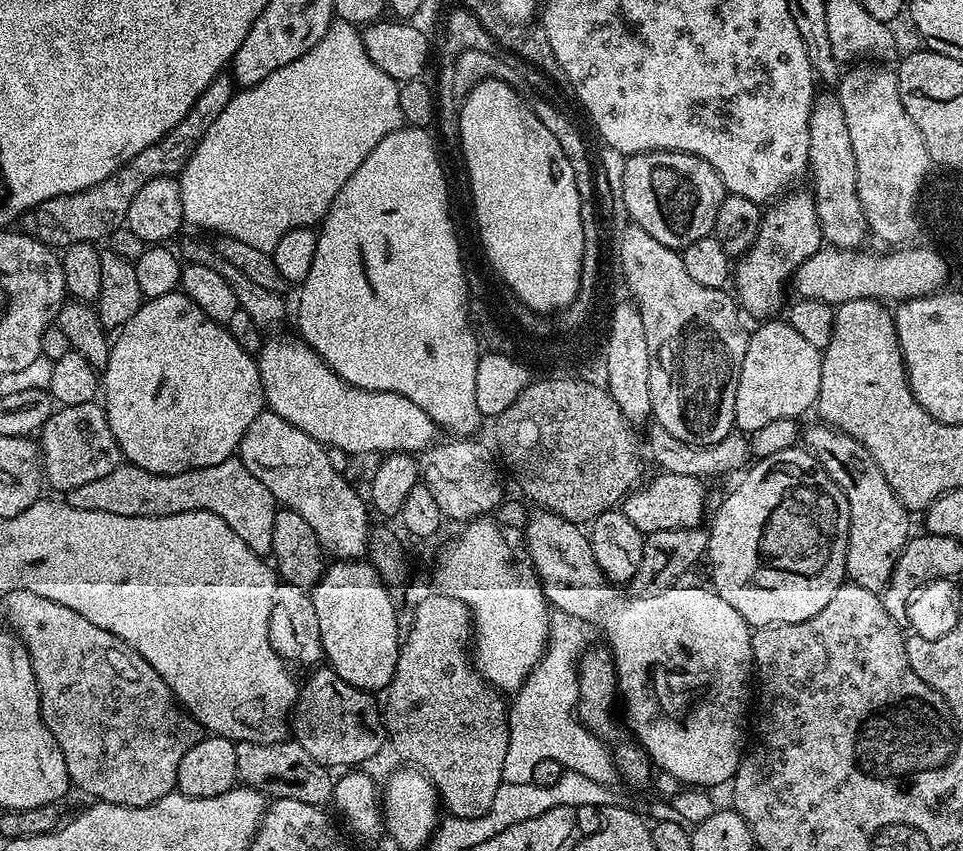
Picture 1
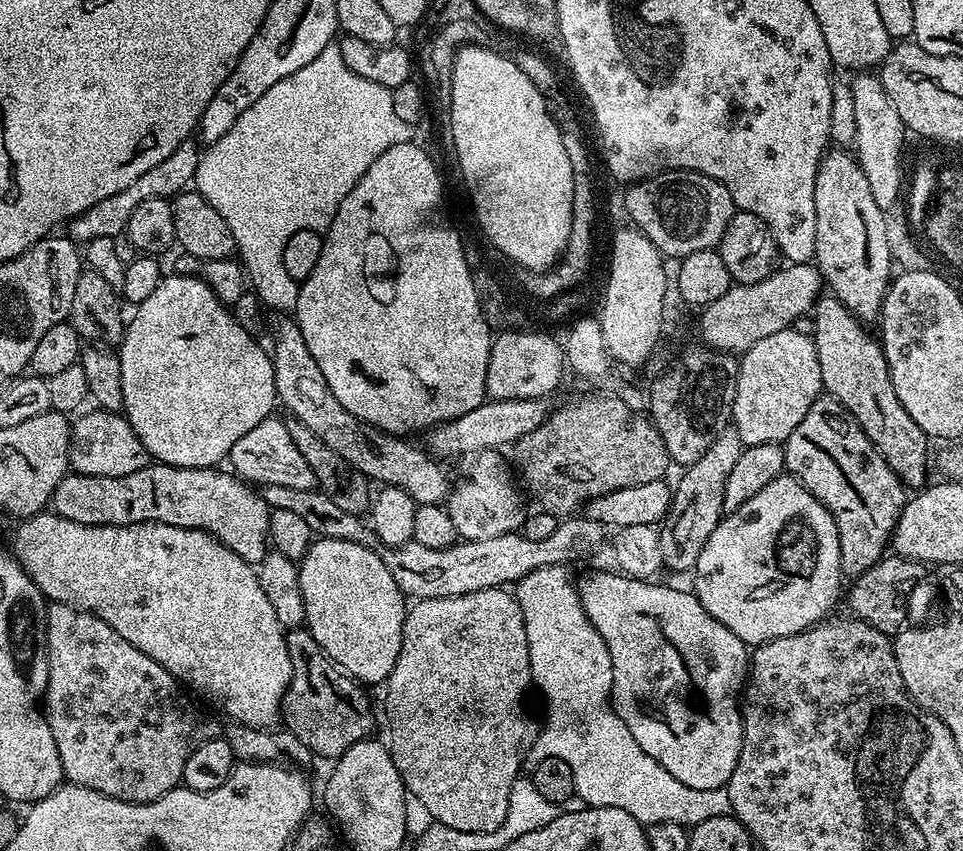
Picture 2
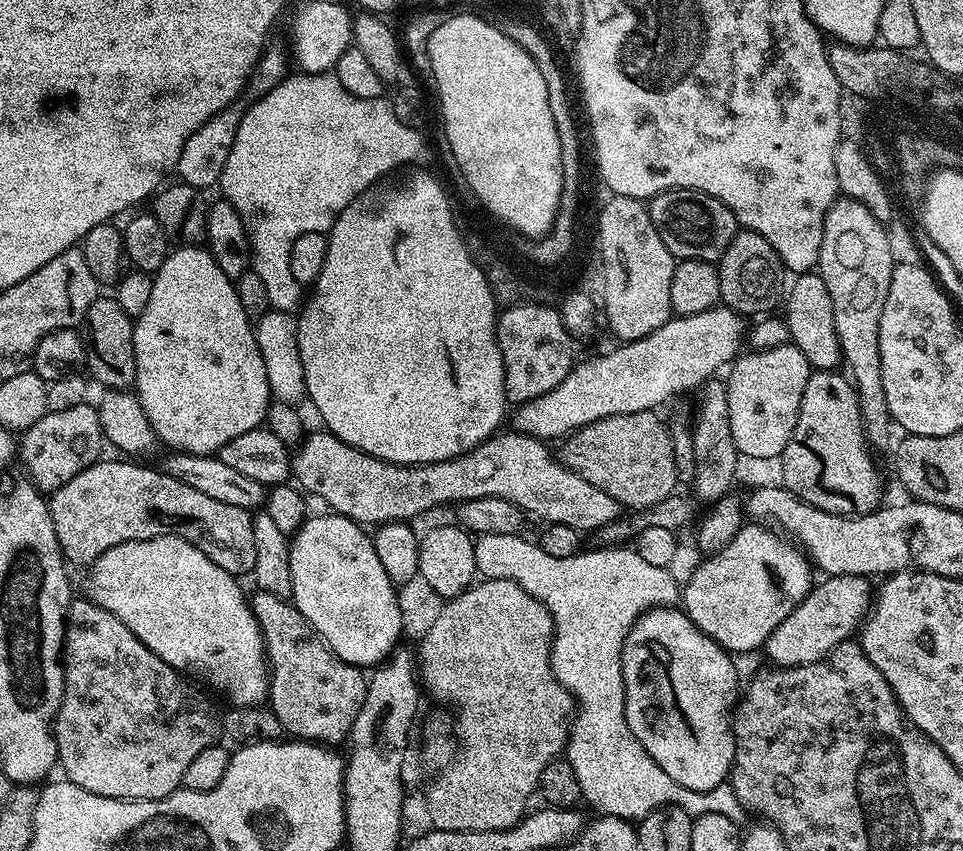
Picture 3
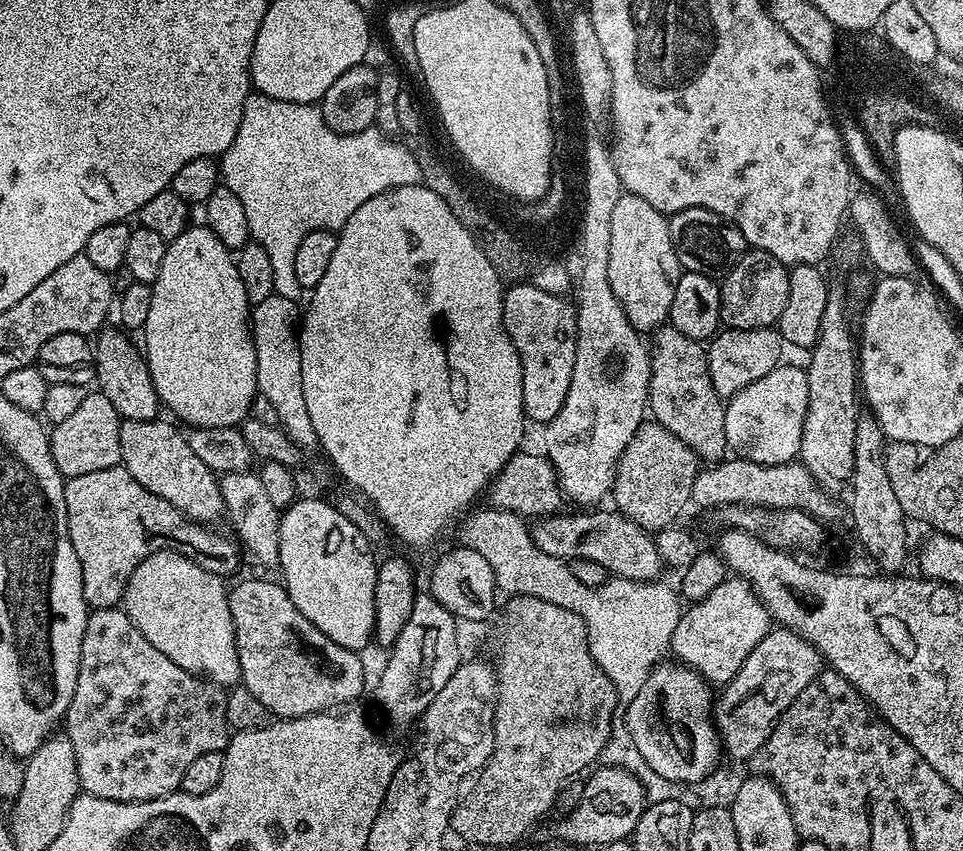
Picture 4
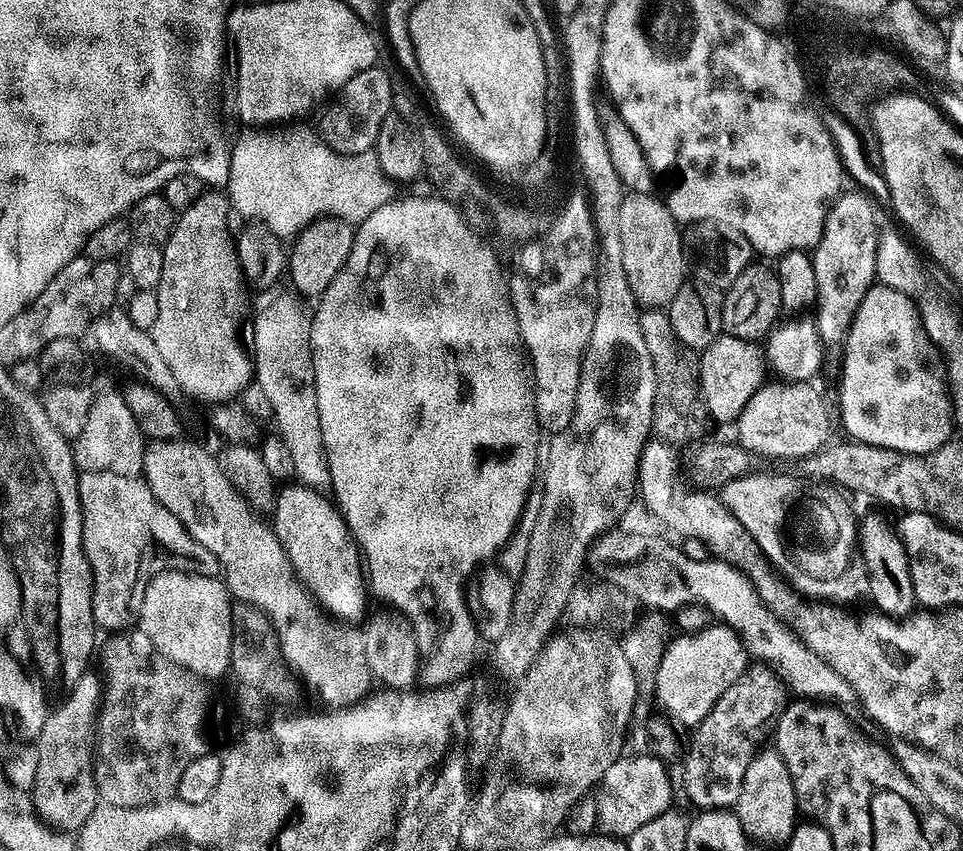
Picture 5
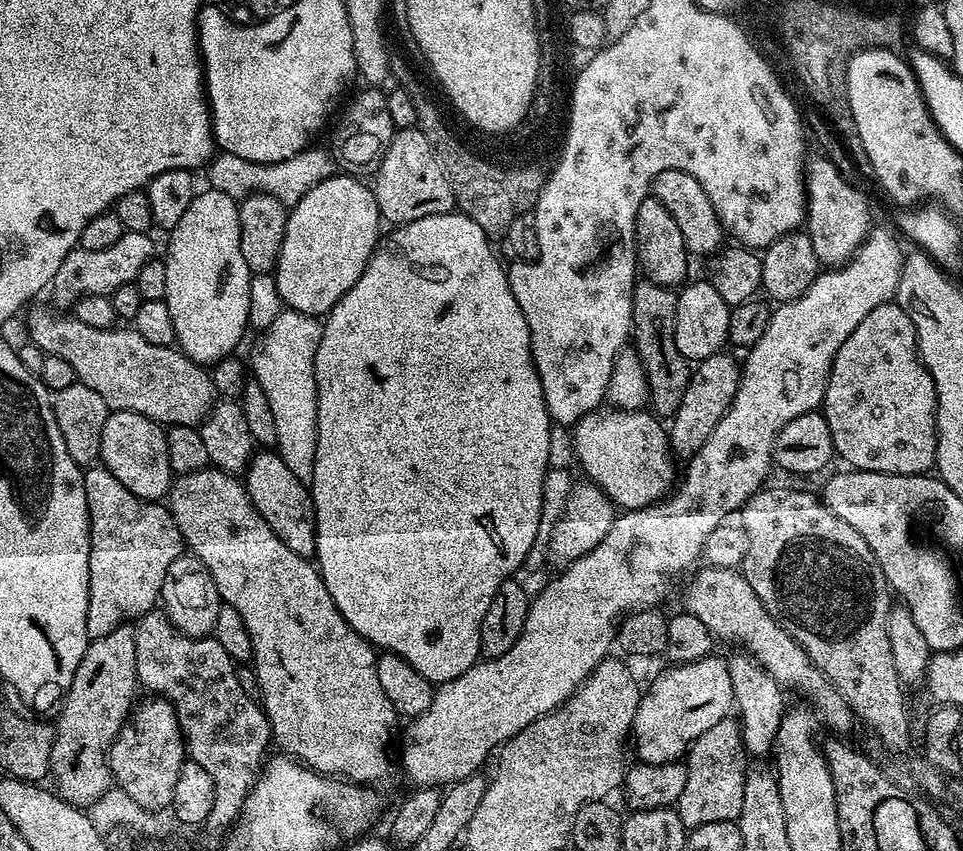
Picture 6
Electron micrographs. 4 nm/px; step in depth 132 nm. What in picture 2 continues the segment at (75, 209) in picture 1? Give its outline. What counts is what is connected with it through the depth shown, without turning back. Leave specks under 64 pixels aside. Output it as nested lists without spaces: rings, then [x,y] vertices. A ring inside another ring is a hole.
[[[195,139],[183,140],[178,146],[178,150],[174,150],[174,154],[170,154],[170,158],[158,162],[158,166],[154,166],[154,170],[146,170],[146,174],[142,174],[142,178],[137,180],[129,179],[126,190],[122,190],[110,198],[102,198],[102,202],[98,202],[90,210],[77,216],[67,225],[67,235],[76,242],[87,242],[94,238],[119,237],[119,232],[121,235],[127,229],[130,214],[134,214],[135,208],[141,202],[147,202],[149,198],[162,198],[163,200],[175,198],[181,192],[193,187],[201,151],[201,145]]]

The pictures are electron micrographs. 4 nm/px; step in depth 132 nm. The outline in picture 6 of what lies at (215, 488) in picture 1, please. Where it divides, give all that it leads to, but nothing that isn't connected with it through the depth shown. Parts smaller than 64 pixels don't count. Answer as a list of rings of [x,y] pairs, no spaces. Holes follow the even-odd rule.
[[[102,466],[85,467],[83,474],[90,525],[86,630],[89,641],[93,641],[157,607],[166,574],[186,545],[163,503],[130,494]]]

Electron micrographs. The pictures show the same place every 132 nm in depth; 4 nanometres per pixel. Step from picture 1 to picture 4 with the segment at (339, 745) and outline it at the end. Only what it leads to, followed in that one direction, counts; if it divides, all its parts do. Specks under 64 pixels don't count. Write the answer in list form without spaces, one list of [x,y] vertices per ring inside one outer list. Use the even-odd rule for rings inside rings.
[[[244,580],[241,584],[228,588],[230,618],[234,622],[236,649],[240,663],[242,687],[250,690],[262,706],[273,717],[281,720],[293,720],[299,716],[314,716],[317,712],[336,710],[339,704],[348,704],[364,692],[364,664],[360,652],[351,652],[349,648],[338,646],[290,598],[283,583],[272,580]]]

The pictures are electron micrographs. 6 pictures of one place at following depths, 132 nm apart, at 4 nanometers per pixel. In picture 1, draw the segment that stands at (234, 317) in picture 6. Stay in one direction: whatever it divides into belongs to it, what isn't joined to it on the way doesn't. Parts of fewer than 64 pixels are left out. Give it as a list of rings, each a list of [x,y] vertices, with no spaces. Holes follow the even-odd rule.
[[[177,290],[170,294],[162,294],[162,298],[145,299],[140,309],[125,324],[120,325],[108,349],[108,365],[102,370],[102,407],[110,422],[110,430],[114,430],[114,438],[120,447],[121,457],[127,463],[138,466],[142,470],[169,476],[189,472],[195,468],[218,466],[218,462],[233,459],[237,455],[246,430],[250,430],[250,422],[254,422],[254,418],[258,418],[261,412],[265,411],[266,405],[257,357],[253,353],[242,350],[242,346],[234,342],[225,325],[214,322],[189,296]]]

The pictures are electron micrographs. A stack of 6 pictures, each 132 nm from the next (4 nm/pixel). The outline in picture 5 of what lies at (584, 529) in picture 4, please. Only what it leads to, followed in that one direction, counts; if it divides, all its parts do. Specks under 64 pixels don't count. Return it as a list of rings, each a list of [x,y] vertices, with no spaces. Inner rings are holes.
[[[616,526],[604,533],[591,548],[590,568],[597,572],[597,577],[621,587],[637,605],[644,607],[645,604],[660,612],[674,614],[687,604],[701,604],[717,621],[727,624],[740,635],[749,657],[770,666],[779,683],[793,697],[807,698],[812,702],[841,700],[844,704],[853,703],[851,686],[768,609],[748,577],[734,565],[715,558],[686,558],[679,543],[671,544],[648,532],[623,532],[621,528]]]

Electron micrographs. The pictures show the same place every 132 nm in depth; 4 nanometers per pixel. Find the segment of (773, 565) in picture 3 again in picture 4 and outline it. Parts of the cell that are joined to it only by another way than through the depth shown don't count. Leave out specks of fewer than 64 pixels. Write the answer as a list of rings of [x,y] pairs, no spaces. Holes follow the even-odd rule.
[[[729,578],[714,586],[706,598],[689,603],[681,611],[678,626],[674,626],[670,652],[679,663],[700,673],[709,685],[723,686],[732,681],[750,650],[762,642],[769,630],[768,609],[756,597],[751,584],[743,578]]]

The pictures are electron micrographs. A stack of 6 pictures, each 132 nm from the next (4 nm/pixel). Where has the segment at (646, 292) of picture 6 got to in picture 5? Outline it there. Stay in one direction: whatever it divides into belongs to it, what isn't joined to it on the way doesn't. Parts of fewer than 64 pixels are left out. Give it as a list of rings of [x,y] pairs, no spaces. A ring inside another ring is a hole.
[[[644,308],[640,314],[643,341],[646,342],[647,353],[653,359],[654,378],[654,406],[653,406],[653,424],[652,431],[665,444],[681,446],[688,444],[691,440],[699,441],[700,435],[704,432],[704,420],[706,413],[704,405],[700,399],[700,374],[699,359],[693,349],[687,348],[684,343],[674,334],[674,326],[670,326],[670,318],[667,311],[659,308]]]

